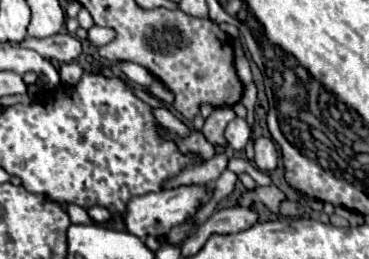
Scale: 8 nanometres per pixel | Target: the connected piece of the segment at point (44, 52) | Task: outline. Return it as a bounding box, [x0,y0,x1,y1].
[20,33,82,63]

